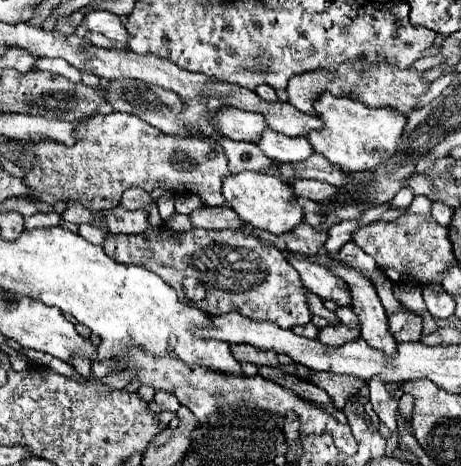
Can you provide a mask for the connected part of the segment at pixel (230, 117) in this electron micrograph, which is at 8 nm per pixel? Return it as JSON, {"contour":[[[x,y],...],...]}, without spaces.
{"contour":[[[223,106],[217,112],[209,114],[213,126],[219,134],[231,138],[231,140],[243,140],[243,142],[255,142],[261,132],[267,128],[267,122],[261,114],[245,112],[239,108]]]}

